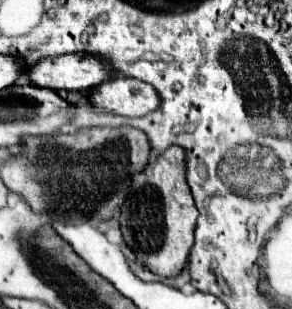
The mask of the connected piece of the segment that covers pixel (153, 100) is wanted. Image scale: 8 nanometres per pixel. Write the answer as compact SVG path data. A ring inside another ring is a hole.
M117 76L95 90L91 90L89 100L93 106L123 114L123 116L145 116L161 106L161 96L153 86L137 78Z

